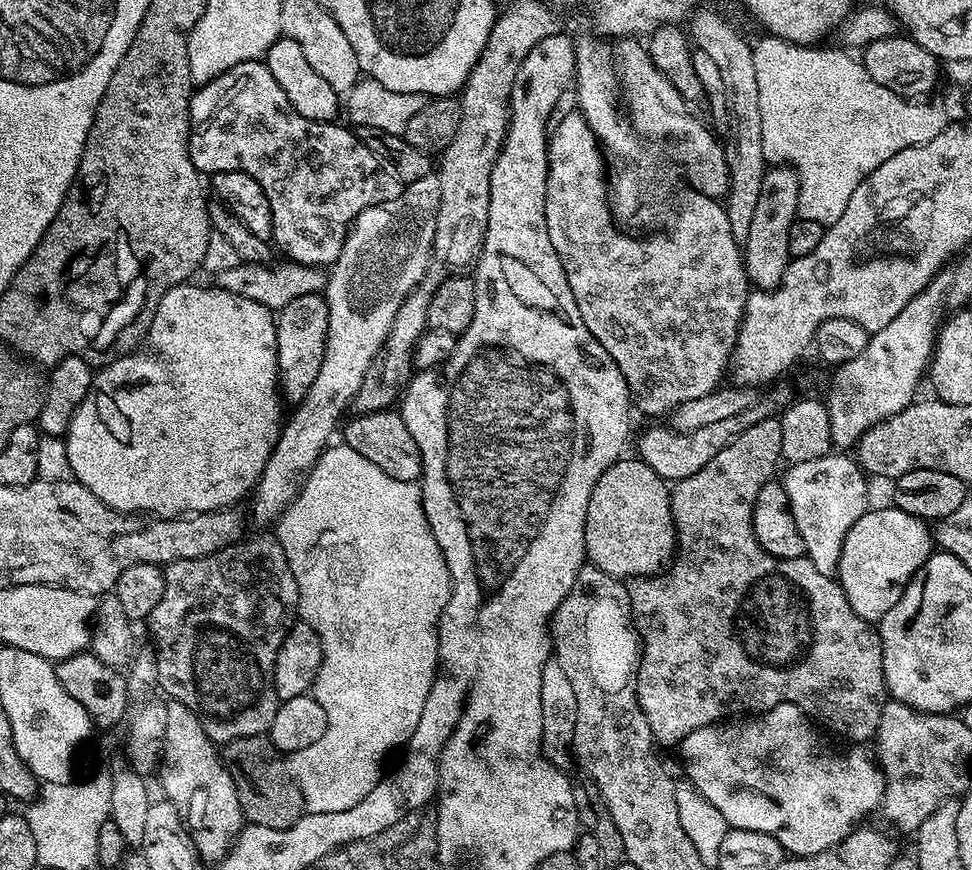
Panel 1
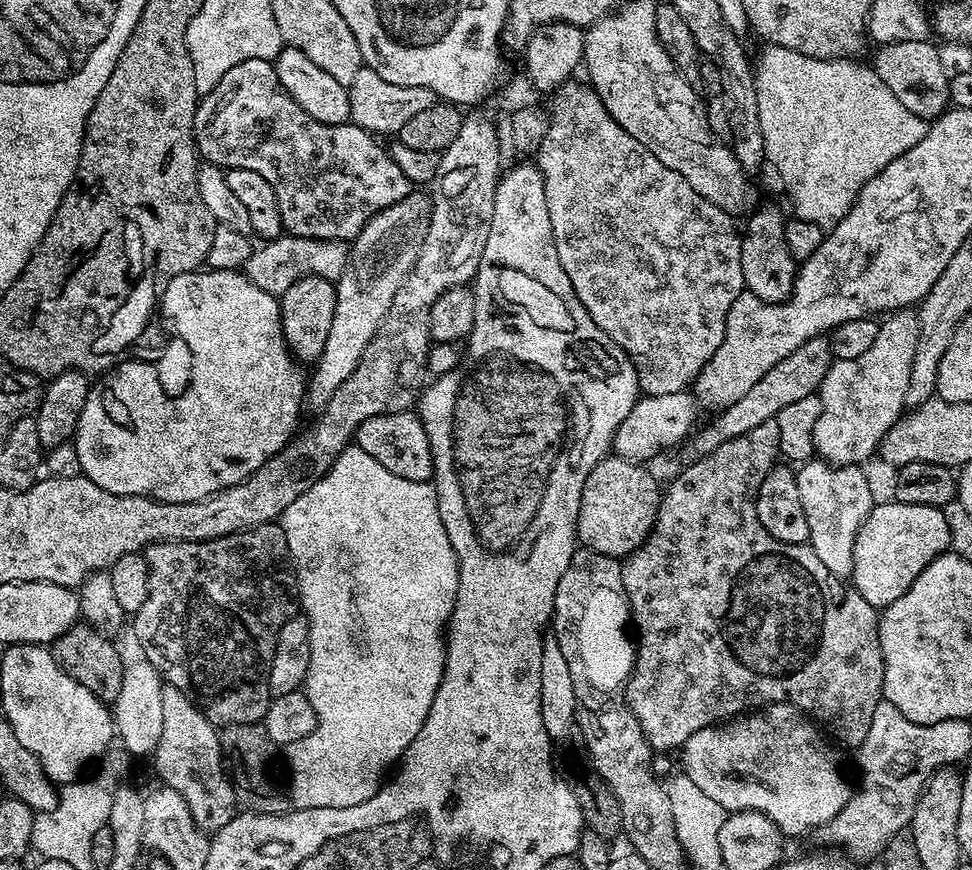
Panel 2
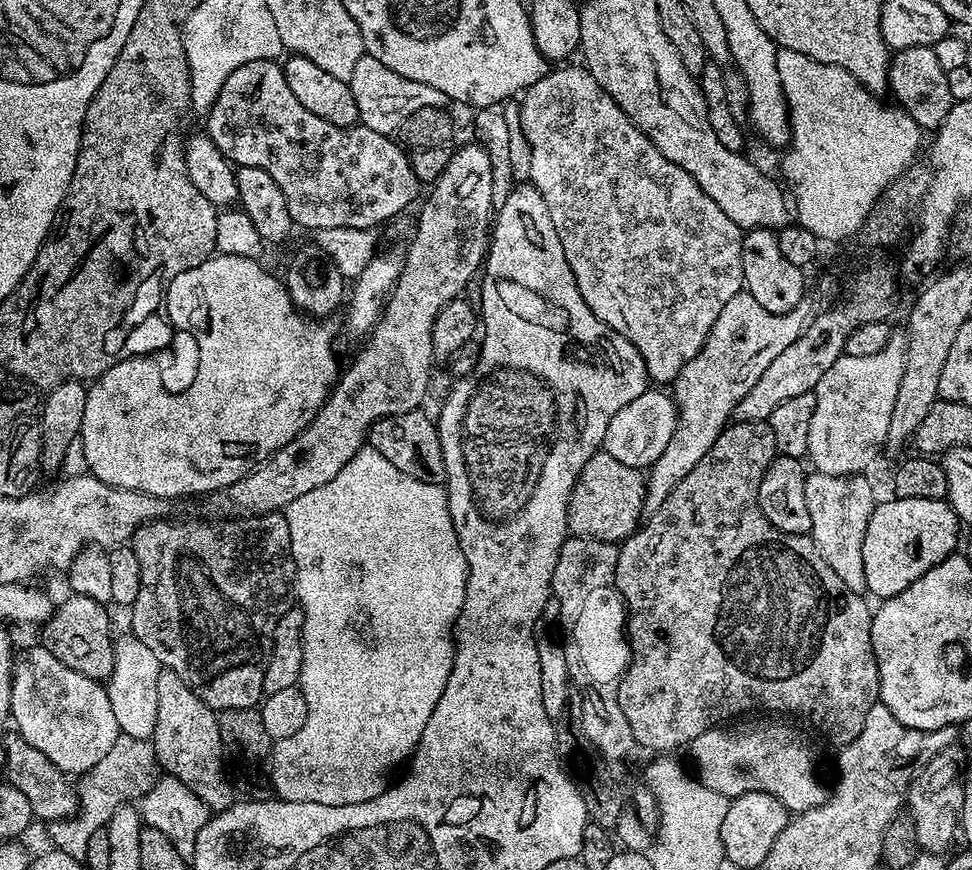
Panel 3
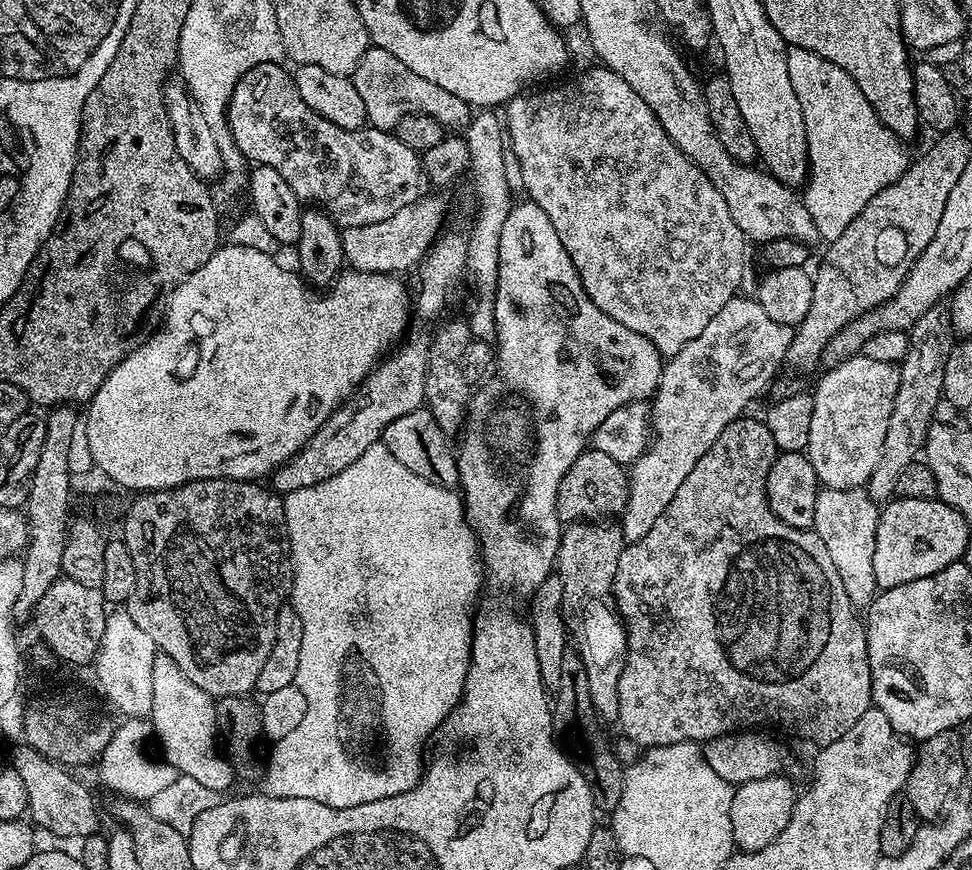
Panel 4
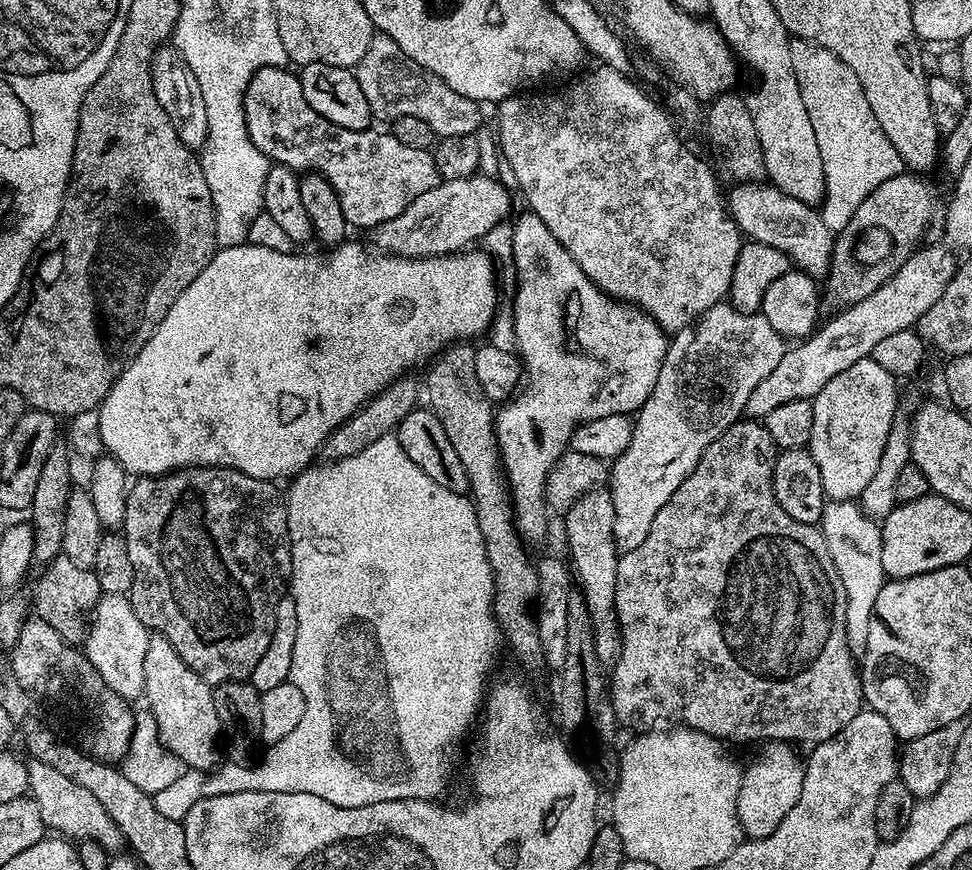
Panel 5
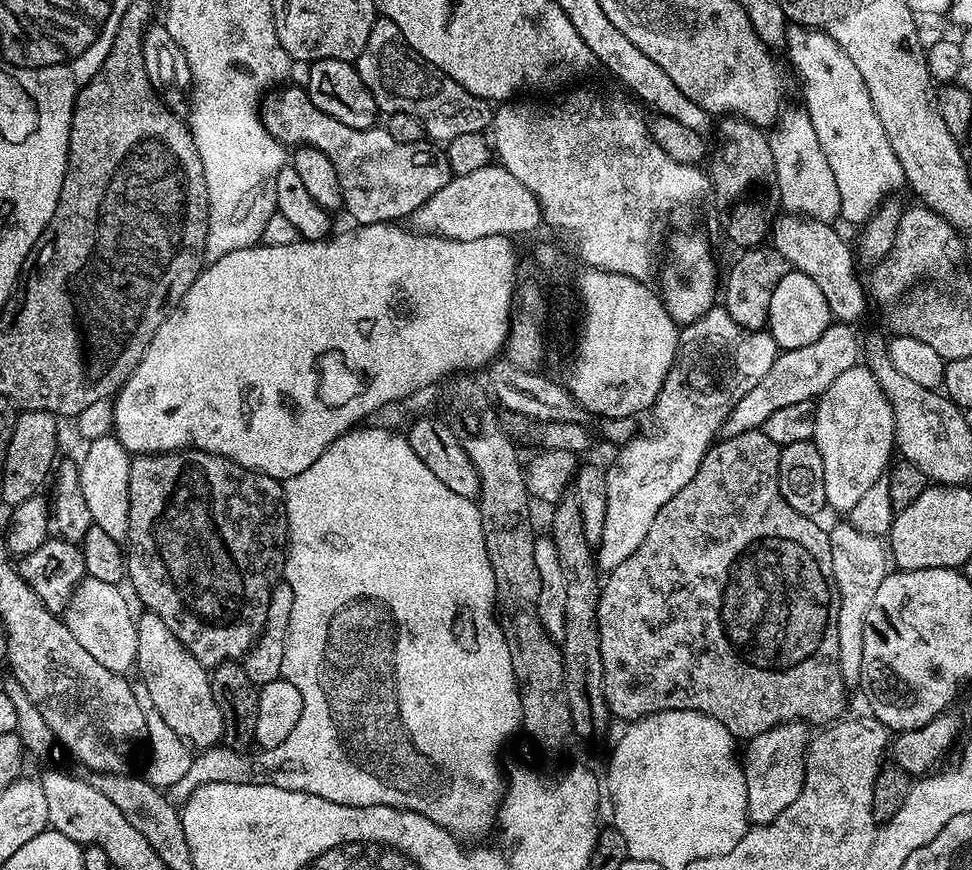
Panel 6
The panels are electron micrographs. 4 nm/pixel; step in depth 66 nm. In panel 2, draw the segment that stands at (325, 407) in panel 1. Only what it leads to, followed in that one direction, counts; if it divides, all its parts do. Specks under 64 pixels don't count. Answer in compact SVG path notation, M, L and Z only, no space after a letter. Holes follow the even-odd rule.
M413 190L402 202L371 216L351 245L348 266L335 281L334 322L330 322L326 346L306 384L307 403L313 404L316 410L323 410L332 401L334 392L354 374L366 346L374 338L378 326L382 326L382 318L386 318L386 310L390 310L398 286L402 286L406 274L414 262L418 262L432 209L431 199L420 192L423 191Z

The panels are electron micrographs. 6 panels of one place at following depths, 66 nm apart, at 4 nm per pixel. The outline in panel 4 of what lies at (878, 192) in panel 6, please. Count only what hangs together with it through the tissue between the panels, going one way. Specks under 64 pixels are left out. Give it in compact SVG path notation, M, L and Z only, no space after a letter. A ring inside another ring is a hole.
M789 47L786 70L790 70L790 86L794 86L794 94L798 94L802 122L806 122L808 178L802 188L802 199L806 210L810 210L810 218L814 218L820 240L831 242L850 226L850 222L854 222L854 218L858 218L858 214L862 214L866 202L870 202L878 190L890 186L890 182L907 170L910 157L904 153L905 141L895 136L878 118L870 102L866 102L866 94L858 90L858 82L854 82L842 66L834 66L834 62L805 48Z

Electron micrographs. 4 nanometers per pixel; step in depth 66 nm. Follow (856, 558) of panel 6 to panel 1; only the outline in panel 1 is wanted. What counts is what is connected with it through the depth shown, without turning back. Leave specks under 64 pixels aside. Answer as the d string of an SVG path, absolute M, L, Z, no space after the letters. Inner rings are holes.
M829 454L814 458L814 462L798 462L787 470L789 472L782 476L782 483L792 507L794 522L798 522L798 532L804 540L804 551L822 575L832 576L840 567L842 542L846 534L850 534L850 526L854 526L854 522L869 511L869 477L848 454Z

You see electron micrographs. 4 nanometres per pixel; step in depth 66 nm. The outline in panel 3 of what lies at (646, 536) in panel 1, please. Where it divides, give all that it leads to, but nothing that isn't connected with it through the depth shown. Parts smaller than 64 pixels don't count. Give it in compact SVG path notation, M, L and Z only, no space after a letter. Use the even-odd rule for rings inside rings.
M598 451L586 462L568 503L568 530L587 540L619 545L642 523L646 476L641 469L622 466L606 451Z

